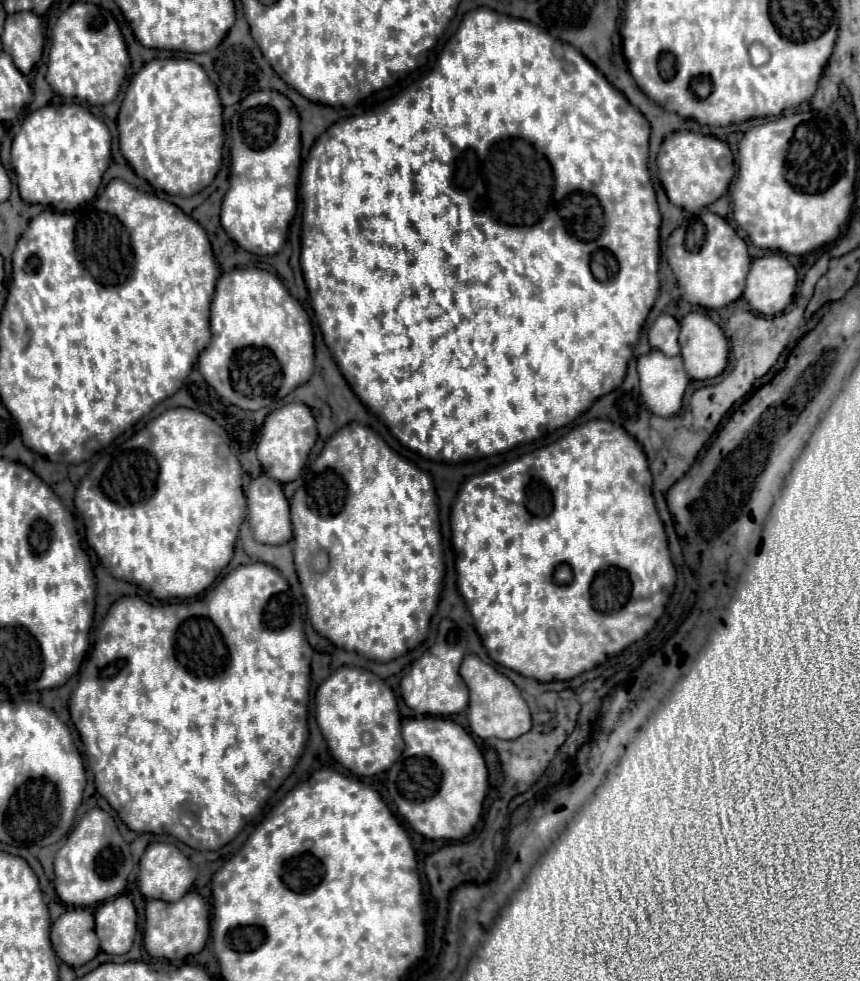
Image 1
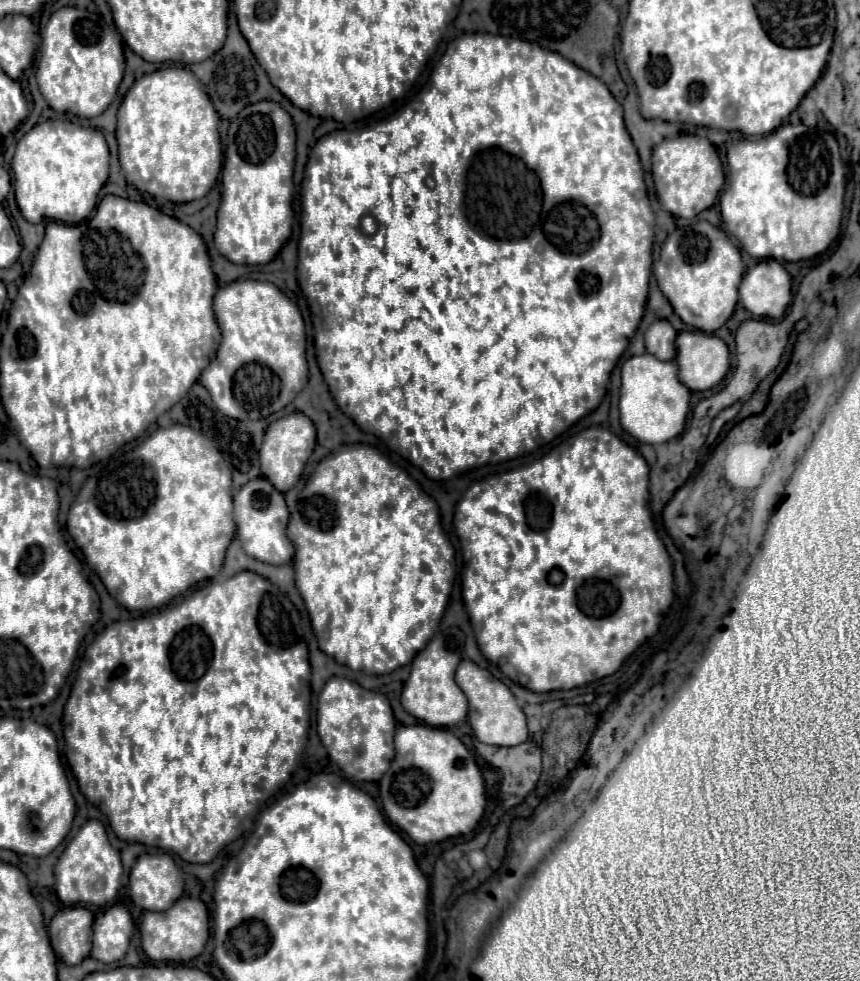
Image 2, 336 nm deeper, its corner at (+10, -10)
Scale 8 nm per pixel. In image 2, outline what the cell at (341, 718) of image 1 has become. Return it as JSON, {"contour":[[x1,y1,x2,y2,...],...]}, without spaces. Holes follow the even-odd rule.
{"contour":[[330,678,318,696,318,736,330,758,352,780,376,782,394,758,396,718,384,694,362,688,346,678],[386,736,386,748,384,748]]}

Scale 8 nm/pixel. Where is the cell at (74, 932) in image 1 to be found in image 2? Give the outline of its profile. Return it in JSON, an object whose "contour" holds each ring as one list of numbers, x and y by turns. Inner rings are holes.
{"contour":[[84,906,64,908,52,918,48,928,50,944,66,964,80,964,88,956,92,922,94,916]]}

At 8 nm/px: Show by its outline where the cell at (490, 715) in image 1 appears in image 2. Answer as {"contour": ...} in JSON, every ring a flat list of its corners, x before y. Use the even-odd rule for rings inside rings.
{"contour":[[462,660,458,670,456,670,456,682,466,694,470,702,470,712,468,712,468,722,480,742,494,744,494,746,516,746,522,744,528,738,528,726,526,726,526,716,522,708,516,704,514,694,510,688,496,680,486,668,480,668,472,660]]}

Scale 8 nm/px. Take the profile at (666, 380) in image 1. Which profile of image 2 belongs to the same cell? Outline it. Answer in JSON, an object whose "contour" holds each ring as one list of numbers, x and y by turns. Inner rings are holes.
{"contour":[[650,354,632,356,622,364,620,422,628,434,646,444,664,444,684,430,690,410,690,390,678,378,674,362,654,360]]}

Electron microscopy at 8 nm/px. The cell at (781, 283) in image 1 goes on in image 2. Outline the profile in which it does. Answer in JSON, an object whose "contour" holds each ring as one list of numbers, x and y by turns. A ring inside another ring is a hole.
{"contour":[[776,260,758,262,744,274,740,284,740,302,754,316,778,320,792,300,788,272]]}

